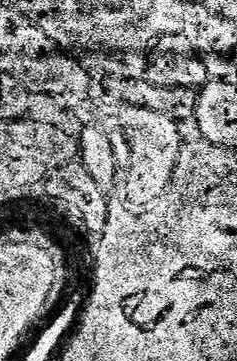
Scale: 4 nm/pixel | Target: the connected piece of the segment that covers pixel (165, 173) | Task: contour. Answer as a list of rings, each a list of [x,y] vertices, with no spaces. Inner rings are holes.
[[[125,106],[119,111],[120,130],[124,133],[124,142],[128,145],[128,171],[122,174],[122,192],[133,202],[136,208],[149,206],[170,184],[170,176],[182,145],[180,130],[176,118],[162,116],[162,112],[150,112],[150,108]]]

